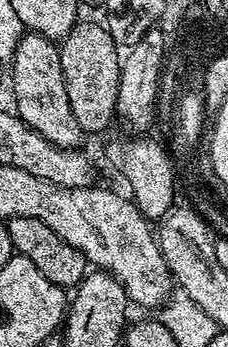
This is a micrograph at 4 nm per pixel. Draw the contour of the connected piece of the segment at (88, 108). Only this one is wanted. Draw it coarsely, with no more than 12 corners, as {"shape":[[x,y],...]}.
{"shape":[[81,19],[59,45],[73,117],[86,134],[116,118],[121,53]]}

